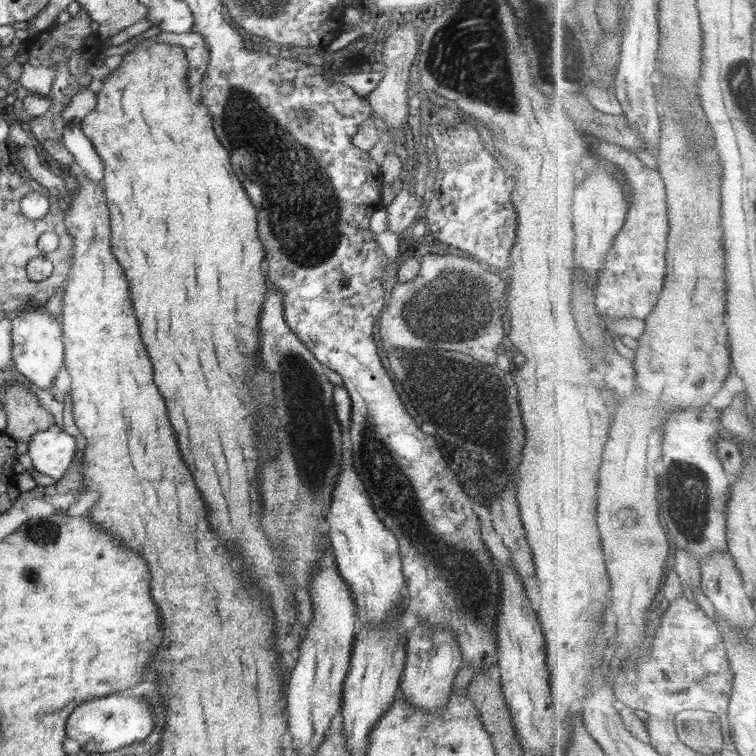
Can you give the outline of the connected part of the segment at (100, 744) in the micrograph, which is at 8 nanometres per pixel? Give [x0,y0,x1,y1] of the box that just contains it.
[65,693,154,753]

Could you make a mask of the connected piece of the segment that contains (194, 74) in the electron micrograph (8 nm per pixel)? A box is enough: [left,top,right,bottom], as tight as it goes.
[155,31,210,87]

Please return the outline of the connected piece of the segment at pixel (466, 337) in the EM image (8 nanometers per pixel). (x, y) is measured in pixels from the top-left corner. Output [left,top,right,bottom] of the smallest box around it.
[378,254,505,365]

